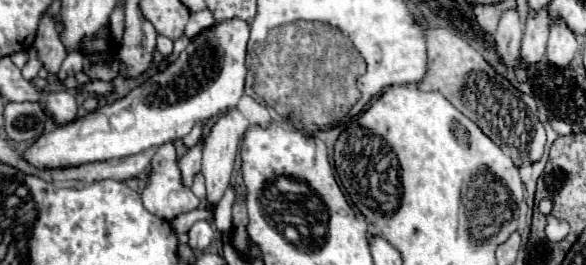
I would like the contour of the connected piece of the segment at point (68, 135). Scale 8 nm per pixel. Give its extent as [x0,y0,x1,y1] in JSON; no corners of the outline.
[22,19,250,169]

